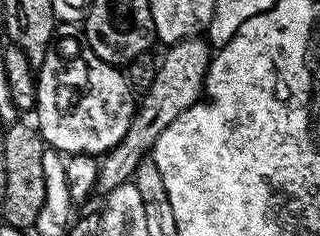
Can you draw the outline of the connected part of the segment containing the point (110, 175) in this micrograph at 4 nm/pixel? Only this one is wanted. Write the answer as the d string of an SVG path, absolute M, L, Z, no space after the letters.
M200 37L185 39L184 42L173 44L167 51L164 61L162 59L157 66L151 87L141 92L128 133L124 133L122 140L98 159L98 180L94 190L99 196L104 197L112 189L131 182L144 156L153 152L160 133L164 133L164 129L168 129L168 125L172 125L172 121L176 121L184 109L198 102L204 94L206 73L212 58L209 42Z

